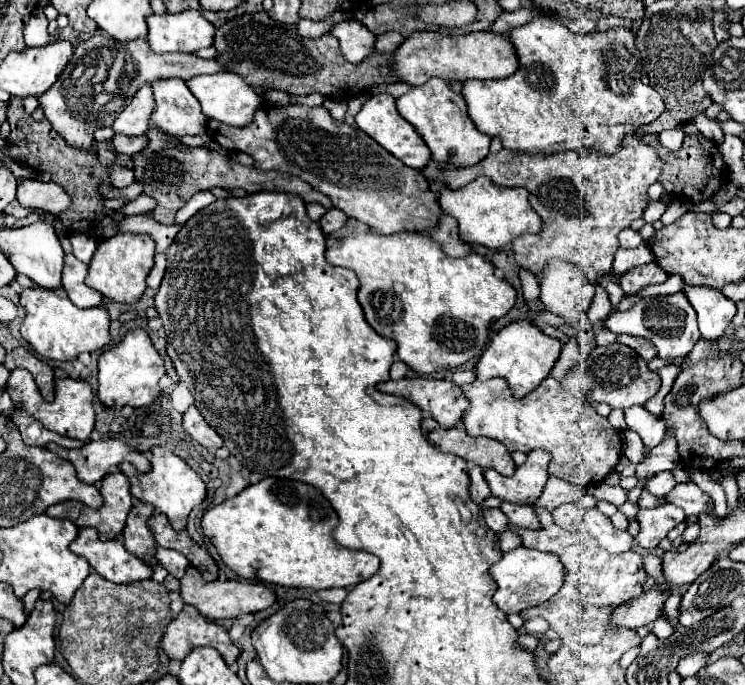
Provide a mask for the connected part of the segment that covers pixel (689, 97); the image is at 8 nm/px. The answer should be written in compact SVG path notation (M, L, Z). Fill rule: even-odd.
M664 11L642 21L636 31L636 47L642 51L642 81L662 95L666 109L654 123L638 129L638 137L644 133L662 133L664 129L682 127L712 103L702 87L702 73L710 65L716 45L710 19L698 21L676 11Z

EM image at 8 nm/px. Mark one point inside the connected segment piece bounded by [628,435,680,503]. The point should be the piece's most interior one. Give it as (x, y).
(662, 457)

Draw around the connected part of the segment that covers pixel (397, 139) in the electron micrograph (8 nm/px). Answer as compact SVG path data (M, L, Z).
M386 93L372 95L362 105L360 113L356 115L356 125L362 131L366 131L366 135L370 135L376 143L380 143L388 153L392 153L396 159L400 159L404 165L408 165L412 169L424 169L426 163L430 161L430 149L424 145L424 141L416 133L416 129L412 125L408 125L408 121L396 111L396 101L392 95L386 95Z

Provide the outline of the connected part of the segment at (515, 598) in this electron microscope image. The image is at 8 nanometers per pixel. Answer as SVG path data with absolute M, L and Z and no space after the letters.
M518 547L510 553L504 553L504 557L490 567L490 575L496 579L497 590L493 596L494 603L506 615L520 613L528 607L536 607L550 597L554 597L566 577L566 569L560 563L558 555L554 553L542 553L528 547Z

